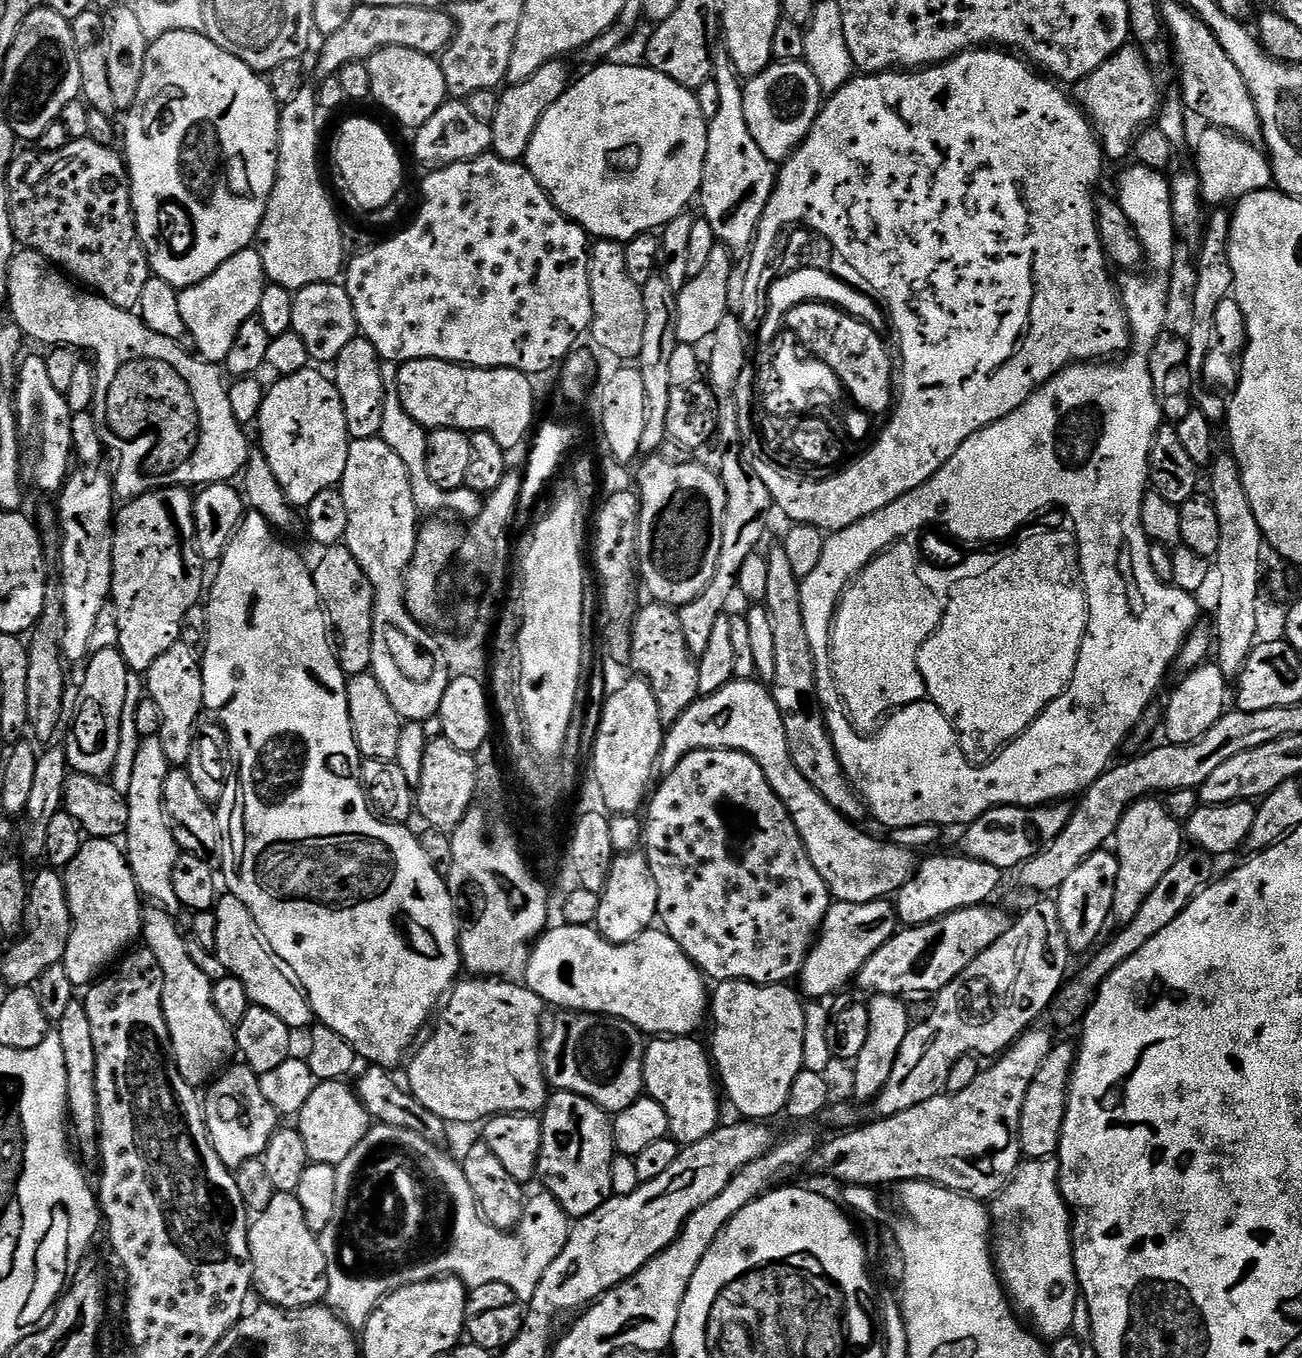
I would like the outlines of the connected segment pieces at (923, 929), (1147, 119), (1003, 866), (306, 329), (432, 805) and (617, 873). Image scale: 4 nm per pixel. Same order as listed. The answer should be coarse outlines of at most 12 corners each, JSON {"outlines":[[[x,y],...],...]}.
{"outlines":[[[1000,908],[904,926],[862,966],[868,994],[935,994],[1002,936]],[[1136,46],[1075,81],[1109,161],[1157,119],[1156,76]],[[992,808],[963,829],[963,855],[1019,869],[1072,808]],[[340,282],[293,295],[292,331],[331,365],[358,334]],[[429,739],[414,808],[449,834],[477,799],[473,753]],[[617,855],[594,927],[625,944],[653,927],[658,886],[647,855]]]}

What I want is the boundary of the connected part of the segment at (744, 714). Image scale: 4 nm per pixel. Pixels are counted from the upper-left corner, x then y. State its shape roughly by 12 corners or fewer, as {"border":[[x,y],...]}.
{"border":[[733,678],[667,725],[659,771],[746,753],[837,901],[883,900],[911,851],[838,814],[790,758],[760,680]]}

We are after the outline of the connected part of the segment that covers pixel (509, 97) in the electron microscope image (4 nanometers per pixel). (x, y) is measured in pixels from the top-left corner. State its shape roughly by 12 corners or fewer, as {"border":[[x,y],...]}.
{"border":[[563,59],[499,93],[491,151],[523,161],[570,83]]}

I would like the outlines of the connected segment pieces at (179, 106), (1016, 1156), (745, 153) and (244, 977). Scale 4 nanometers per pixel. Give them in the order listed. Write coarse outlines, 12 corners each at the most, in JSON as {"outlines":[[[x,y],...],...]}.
{"outlines":[[[204,32],[149,43],[122,126],[151,275],[253,247],[271,83]],[[1033,1026],[966,1090],[833,1135],[810,1168],[981,1202],[1022,1163]],[[715,53],[702,216],[735,259],[751,251],[776,170],[751,137],[744,84]],[[237,896],[214,905],[215,953],[255,1007],[311,1029],[308,996]]]}

